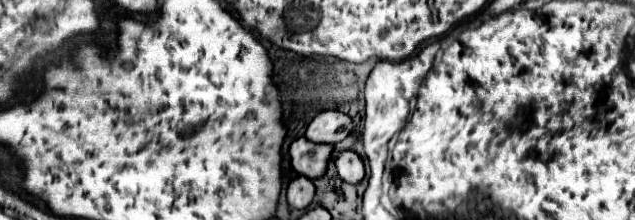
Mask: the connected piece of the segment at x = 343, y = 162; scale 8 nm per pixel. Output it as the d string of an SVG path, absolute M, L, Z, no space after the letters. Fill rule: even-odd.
M341 151L339 153L337 171L339 171L339 177L347 183L359 183L365 177L363 159L355 151Z

